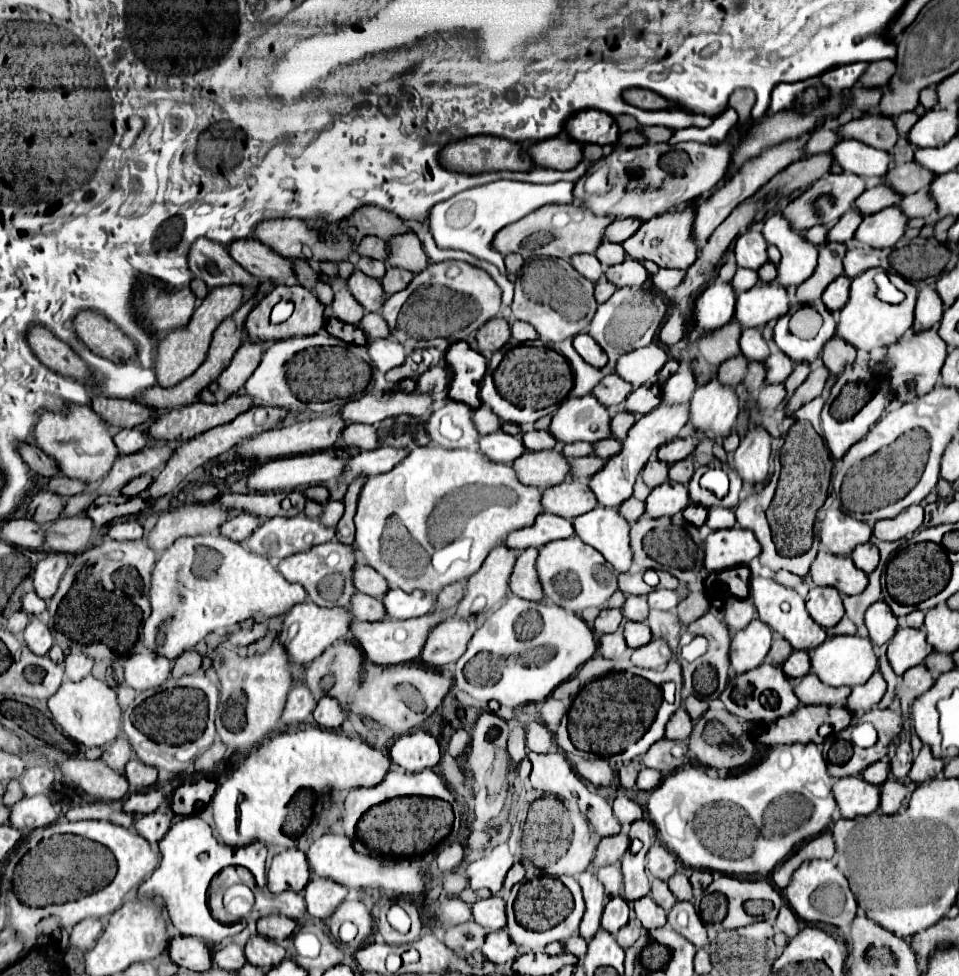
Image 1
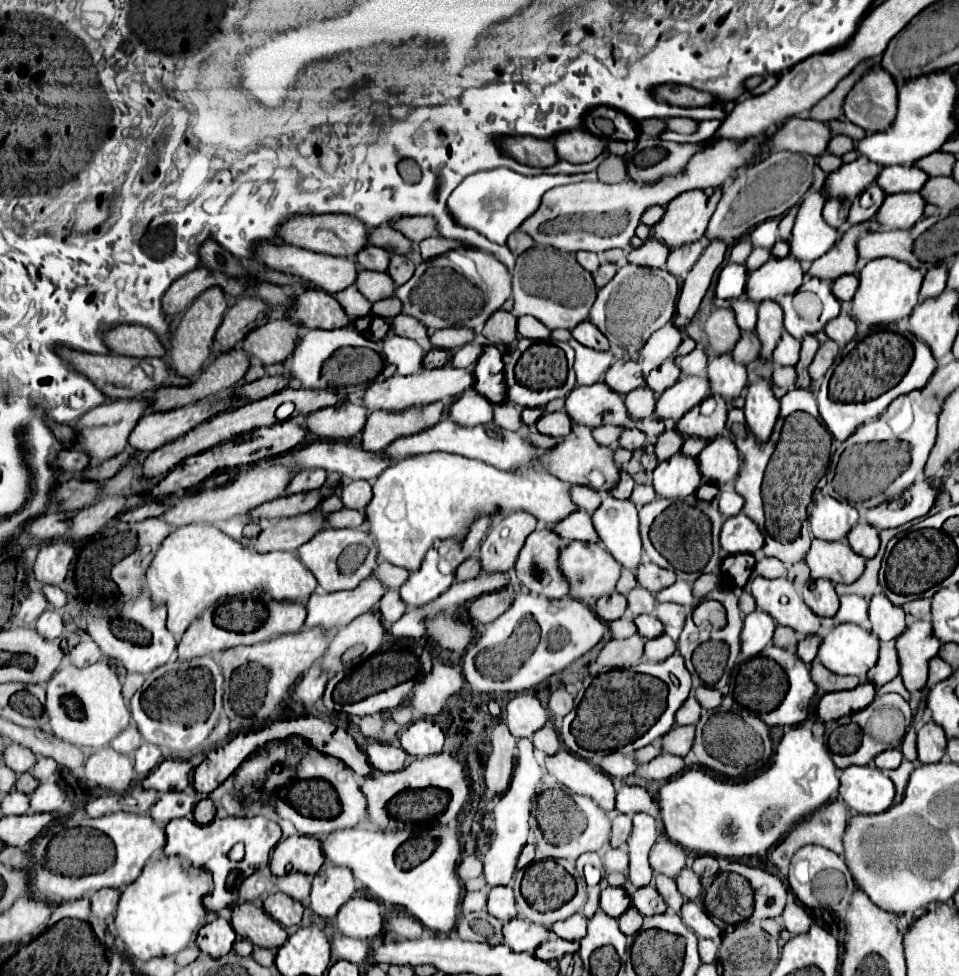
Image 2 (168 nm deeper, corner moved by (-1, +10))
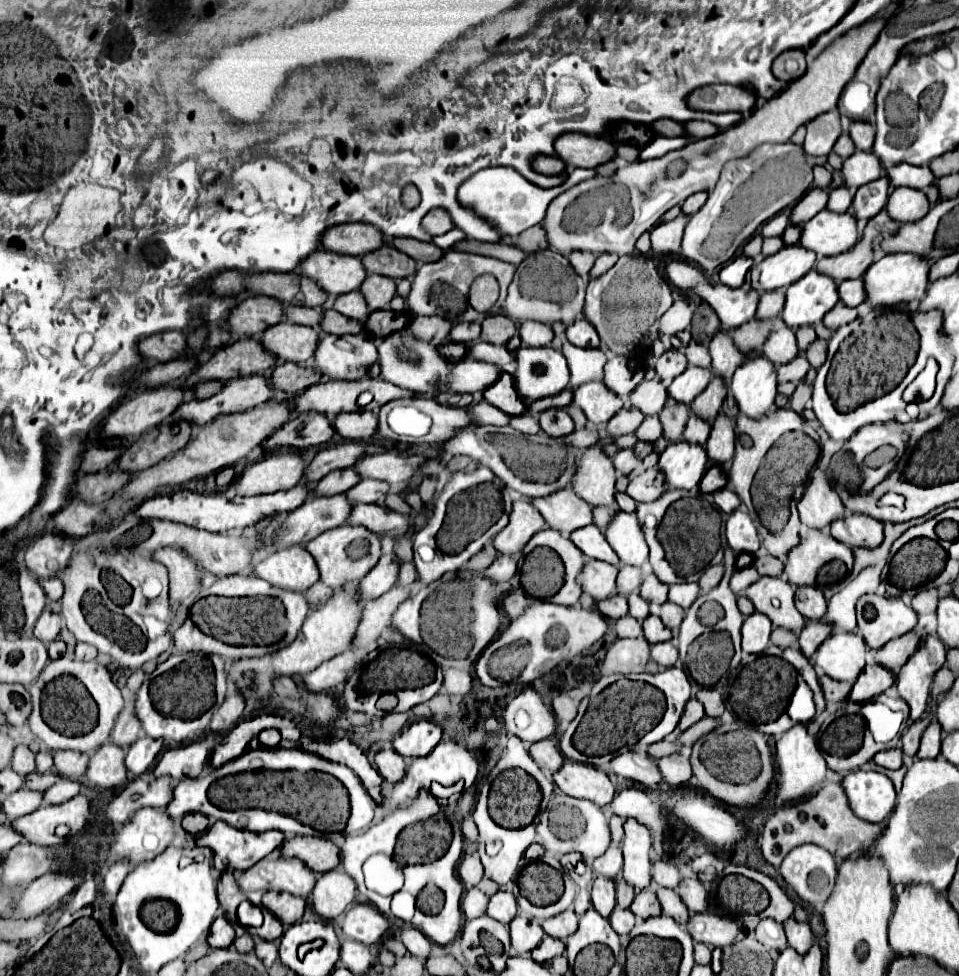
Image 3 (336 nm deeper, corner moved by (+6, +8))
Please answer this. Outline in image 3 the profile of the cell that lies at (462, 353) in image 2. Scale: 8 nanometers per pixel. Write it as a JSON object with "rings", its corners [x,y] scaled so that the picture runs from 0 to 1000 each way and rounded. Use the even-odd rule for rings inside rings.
{"rings":[[[494,349],[488,353],[488,364],[498,368],[498,370],[507,370],[507,372],[515,372],[519,376],[534,372],[536,364],[526,356],[526,353],[513,353],[513,351],[505,351],[505,349]]]}

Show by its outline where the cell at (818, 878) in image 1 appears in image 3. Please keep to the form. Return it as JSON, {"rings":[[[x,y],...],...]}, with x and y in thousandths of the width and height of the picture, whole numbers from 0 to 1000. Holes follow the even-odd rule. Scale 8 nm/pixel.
{"rings":[[[834,866],[818,878],[813,897],[838,925],[853,931],[868,917],[874,892],[872,882],[861,870],[853,866]]]}

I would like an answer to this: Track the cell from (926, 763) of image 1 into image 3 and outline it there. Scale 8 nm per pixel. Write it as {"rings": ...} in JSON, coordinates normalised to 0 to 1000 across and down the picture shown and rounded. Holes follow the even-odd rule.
{"rings":[[[970,739],[959,757],[957,778],[976,778],[980,772],[980,759],[982,759],[982,745],[978,739]]]}

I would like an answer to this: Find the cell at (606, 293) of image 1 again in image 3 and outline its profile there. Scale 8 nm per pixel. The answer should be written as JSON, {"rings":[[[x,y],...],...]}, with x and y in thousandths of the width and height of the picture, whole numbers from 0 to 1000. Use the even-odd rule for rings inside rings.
{"rings":[[[638,259],[624,261],[624,263],[621,263],[621,269],[619,269],[617,278],[615,278],[615,284],[617,284],[617,286],[621,286],[621,284],[630,282],[636,274],[640,274],[640,269],[642,269],[642,267],[644,267],[644,263],[642,263],[642,261],[638,261]]]}

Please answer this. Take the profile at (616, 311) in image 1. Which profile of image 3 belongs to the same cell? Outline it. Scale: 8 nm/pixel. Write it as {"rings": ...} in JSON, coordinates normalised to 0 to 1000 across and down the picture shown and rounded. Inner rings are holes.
{"rings":[[[669,259],[649,261],[644,269],[624,286],[615,286],[611,296],[609,325],[619,333],[634,358],[649,366],[659,366],[672,351],[676,339],[701,315],[703,298],[684,274],[684,267]]]}

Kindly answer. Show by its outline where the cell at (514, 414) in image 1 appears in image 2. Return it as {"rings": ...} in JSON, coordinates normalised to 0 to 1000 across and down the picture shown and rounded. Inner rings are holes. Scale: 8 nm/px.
{"rings":[[[581,351],[593,370],[593,382],[587,394],[583,397],[575,397],[575,399],[552,399],[547,394],[543,394],[537,386],[537,382],[529,382],[529,411],[531,413],[539,413],[545,417],[568,417],[572,411],[581,409],[581,407],[591,407],[591,403],[600,397],[600,382],[597,382],[597,358],[589,351]]]}

